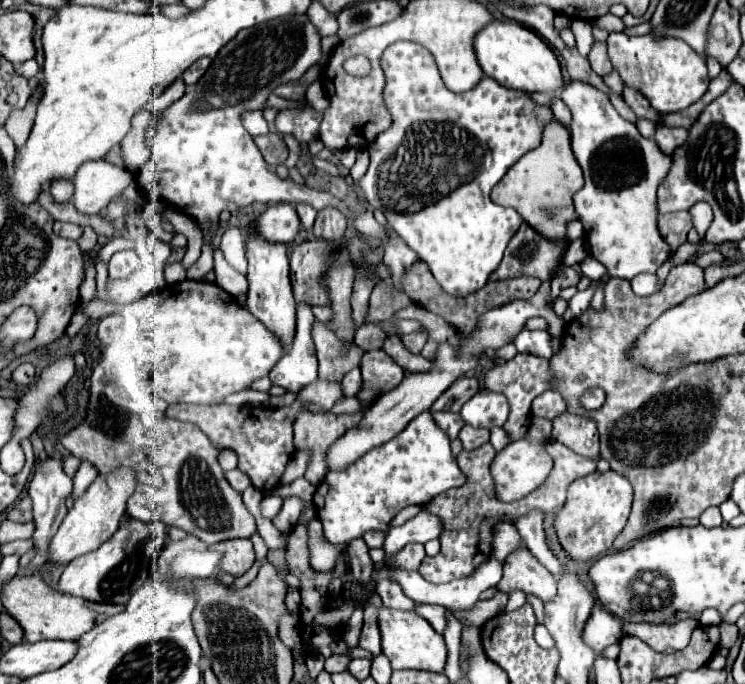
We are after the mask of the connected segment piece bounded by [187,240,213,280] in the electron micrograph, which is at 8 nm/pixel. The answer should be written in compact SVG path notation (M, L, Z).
M205 240L201 258L187 270L187 278L189 278L189 280L203 280L203 276L205 276L207 272L211 272L211 270L213 270L213 248L211 248L209 242Z

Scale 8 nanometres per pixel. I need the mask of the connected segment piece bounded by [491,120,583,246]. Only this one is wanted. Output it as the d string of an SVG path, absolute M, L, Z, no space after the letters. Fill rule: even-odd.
M551 120L543 128L541 144L527 152L519 162L515 162L503 180L493 188L491 198L497 204L513 206L519 216L529 224L539 236L557 246L567 246L567 224L579 220L573 206L573 194L583 188L583 172L571 152L571 132L557 120Z

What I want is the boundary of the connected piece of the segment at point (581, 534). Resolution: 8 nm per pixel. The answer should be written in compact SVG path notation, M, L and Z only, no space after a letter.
M615 470L593 472L571 482L567 502L555 516L555 530L561 546L573 560L591 560L611 550L613 540L623 530L633 502L631 482Z

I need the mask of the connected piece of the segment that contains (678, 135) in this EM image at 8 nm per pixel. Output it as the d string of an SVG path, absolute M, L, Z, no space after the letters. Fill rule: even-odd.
M657 126L655 128L655 144L665 152L671 154L679 144L683 144L683 140L687 138L687 130L685 128L669 128L669 126Z

